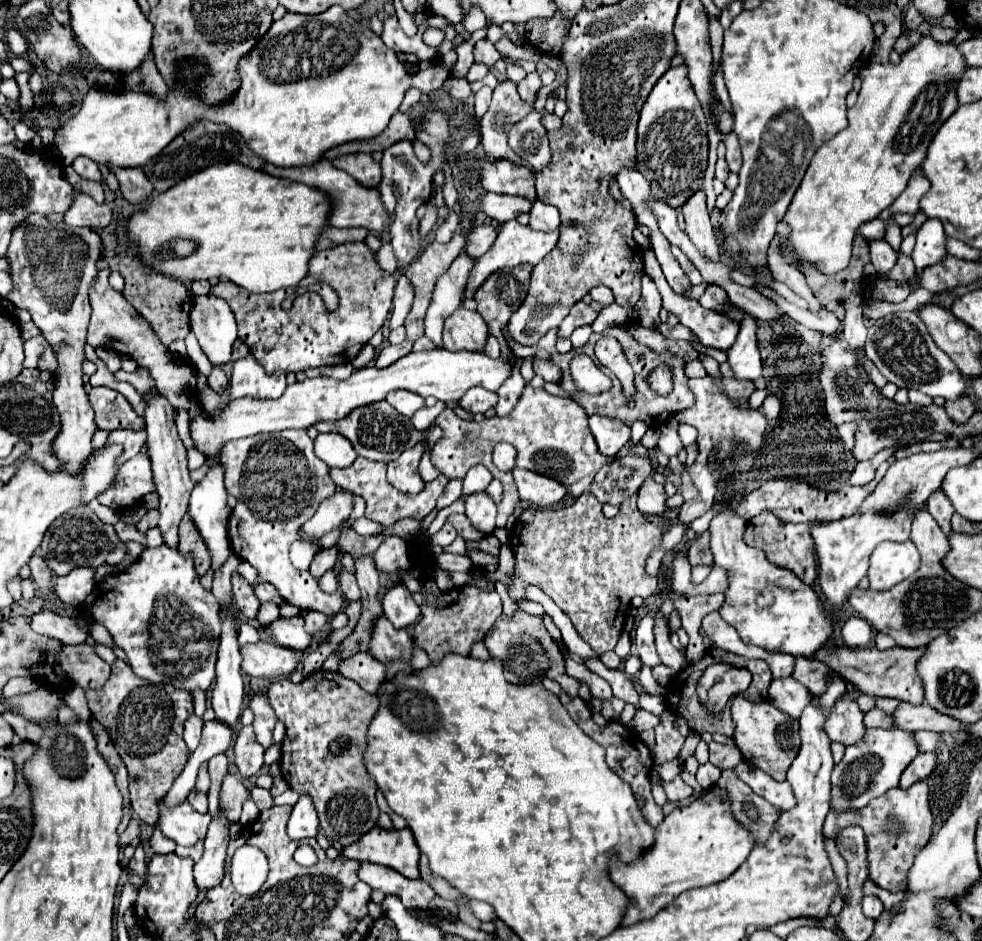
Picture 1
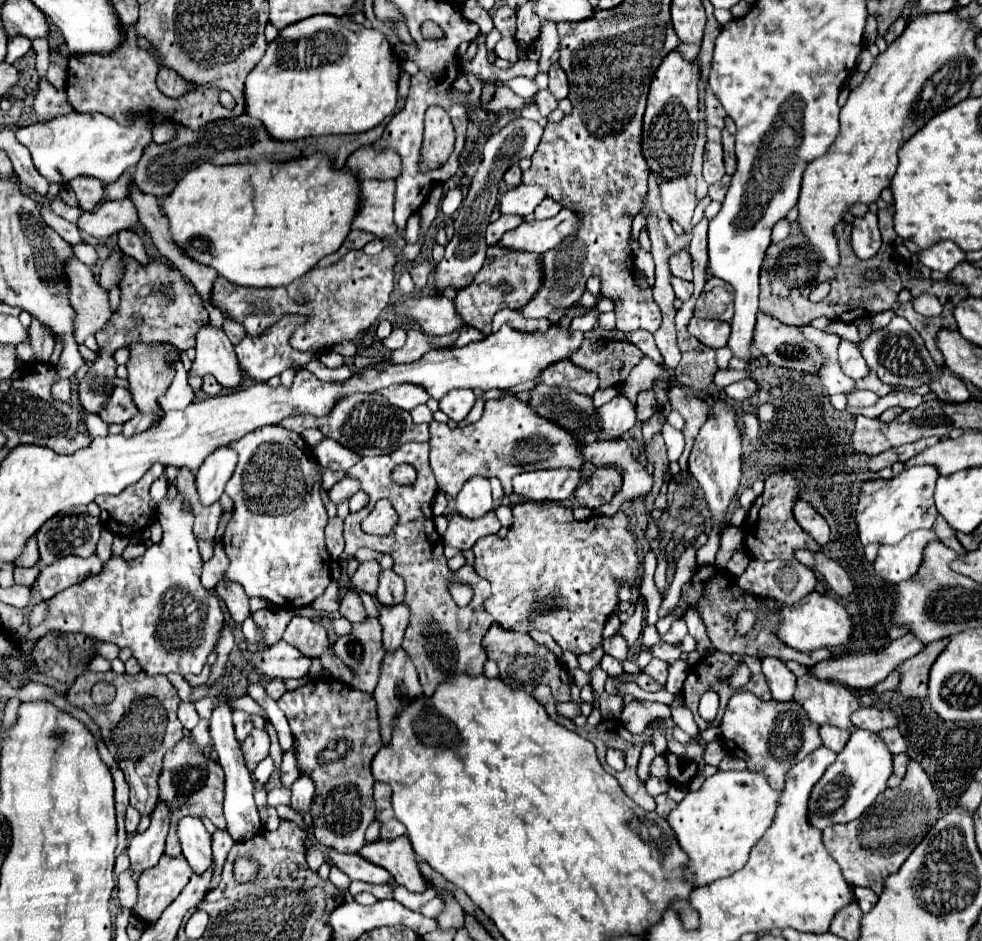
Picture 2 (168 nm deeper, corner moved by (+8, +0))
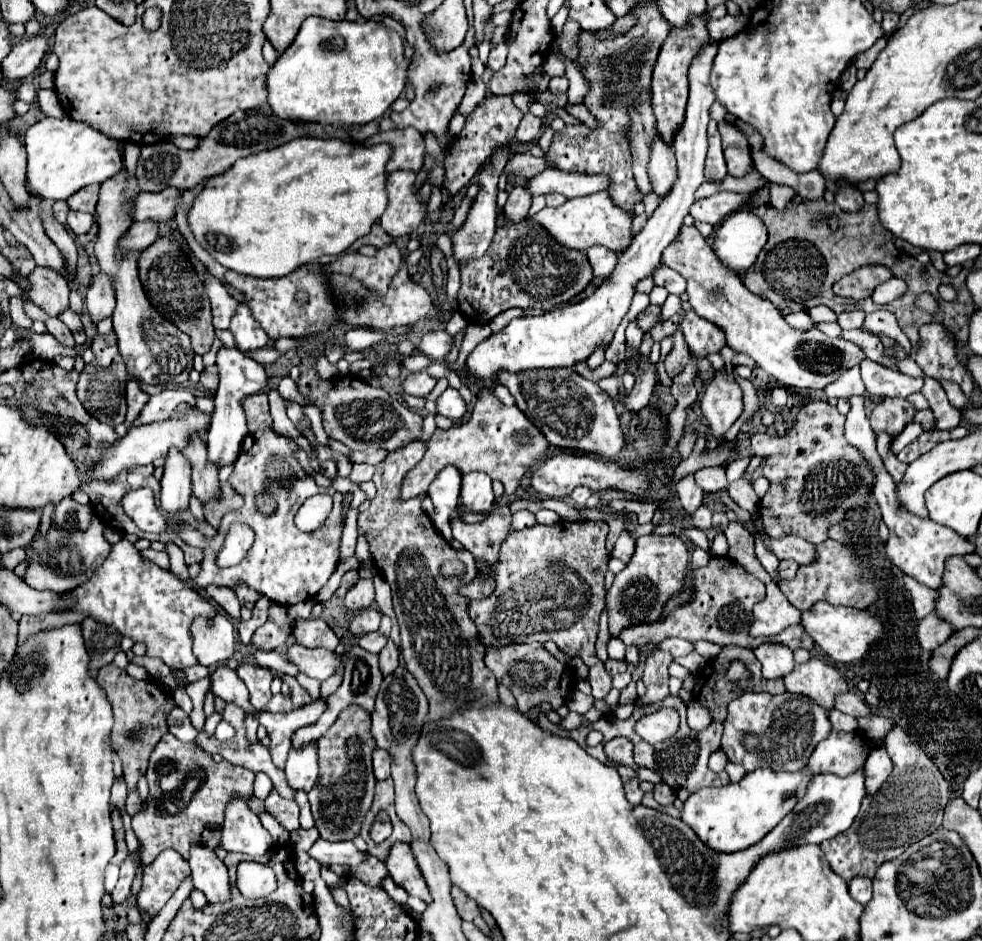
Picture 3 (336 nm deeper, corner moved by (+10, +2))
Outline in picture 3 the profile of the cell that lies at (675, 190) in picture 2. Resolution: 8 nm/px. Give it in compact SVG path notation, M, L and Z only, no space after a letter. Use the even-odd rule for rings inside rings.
M655 137L651 145L651 159L649 159L649 179L653 191L659 199L667 197L677 181L677 161L673 149L661 145L661 139Z

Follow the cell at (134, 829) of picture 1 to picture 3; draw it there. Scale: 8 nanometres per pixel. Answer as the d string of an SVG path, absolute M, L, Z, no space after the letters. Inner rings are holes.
M131 791L129 795L127 795L127 799L125 802L125 807L127 813L132 817L134 816L138 811L142 809L142 801L139 798L139 795L137 795L137 791Z

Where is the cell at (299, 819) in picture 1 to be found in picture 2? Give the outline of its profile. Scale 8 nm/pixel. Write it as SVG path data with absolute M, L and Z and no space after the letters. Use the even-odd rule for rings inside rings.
M301 775L293 785L291 785L291 791L293 791L293 807L297 809L297 813L303 817L303 821L307 825L313 823L311 819L311 813L309 813L309 805L313 801L313 793L315 793L315 785L313 785L313 779L307 777L307 775Z

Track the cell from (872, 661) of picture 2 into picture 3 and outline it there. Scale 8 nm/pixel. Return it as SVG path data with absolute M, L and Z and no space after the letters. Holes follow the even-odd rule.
M929 613L917 625L917 643L919 643L921 651L933 651L951 633L953 633L953 629L949 629L949 625L945 625L945 621L937 621L937 617L933 617L933 613Z

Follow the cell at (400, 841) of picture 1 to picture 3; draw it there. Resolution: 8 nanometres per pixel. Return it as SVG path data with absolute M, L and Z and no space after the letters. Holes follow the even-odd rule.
M395 843L389 849L385 867L387 867L389 875L393 877L393 881L397 885L401 885L409 895L421 897L425 903L429 901L429 891L427 891L425 879L421 877L421 871L417 869L417 863L415 863L407 843Z

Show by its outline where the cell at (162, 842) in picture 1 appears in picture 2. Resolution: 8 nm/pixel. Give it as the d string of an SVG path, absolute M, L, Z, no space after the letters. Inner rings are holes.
M157 803L151 815L149 829L145 833L137 833L127 847L131 873L135 877L145 869L155 867L155 863L161 859L165 851L167 831L169 831L169 807L165 803Z

